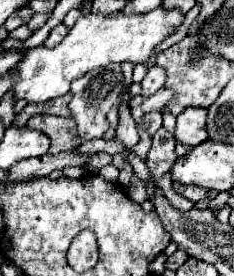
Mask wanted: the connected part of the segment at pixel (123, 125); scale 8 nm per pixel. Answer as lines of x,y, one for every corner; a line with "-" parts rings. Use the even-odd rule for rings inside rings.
126,92
126,98
120,106
120,122
118,122
118,128
116,128
116,140
120,140
126,148
132,148
138,144
138,132
136,132
136,126
134,126
134,120
132,120
132,114
130,114
130,108
128,108
128,92

